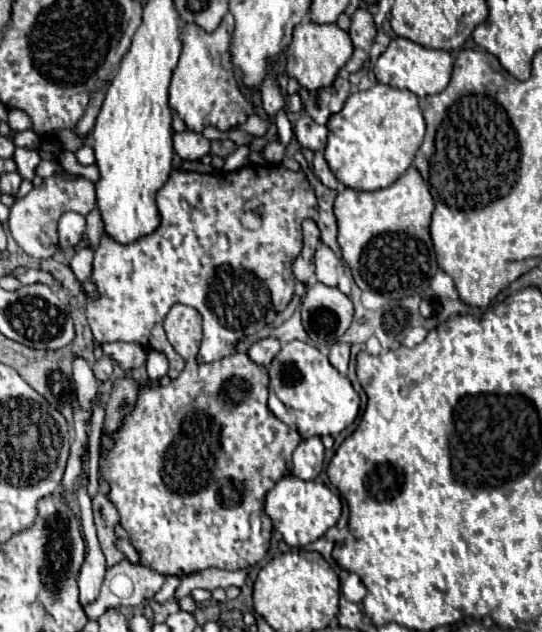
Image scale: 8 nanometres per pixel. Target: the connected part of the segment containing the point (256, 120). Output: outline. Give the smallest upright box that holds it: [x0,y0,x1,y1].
[232,117,266,135]

